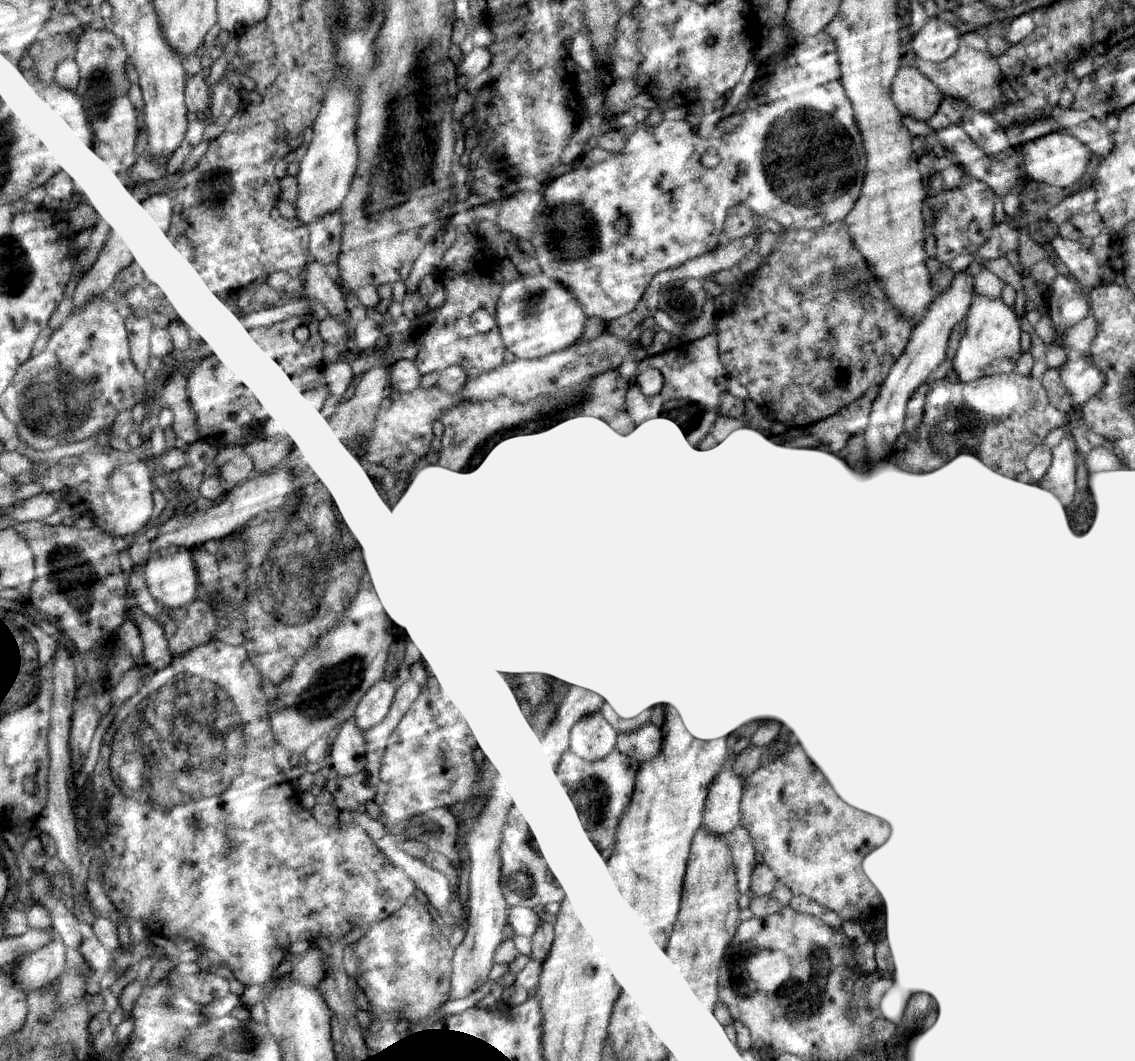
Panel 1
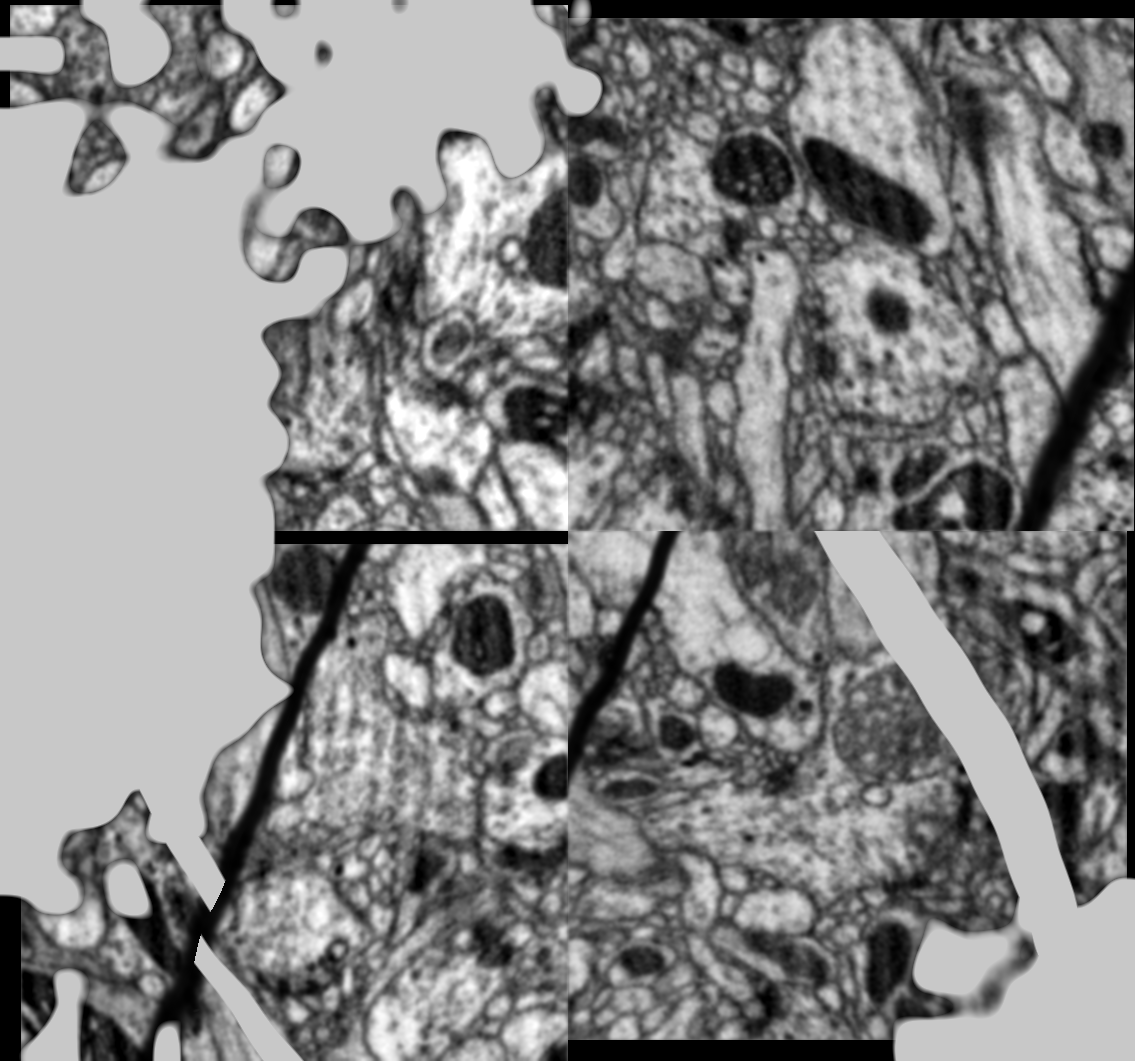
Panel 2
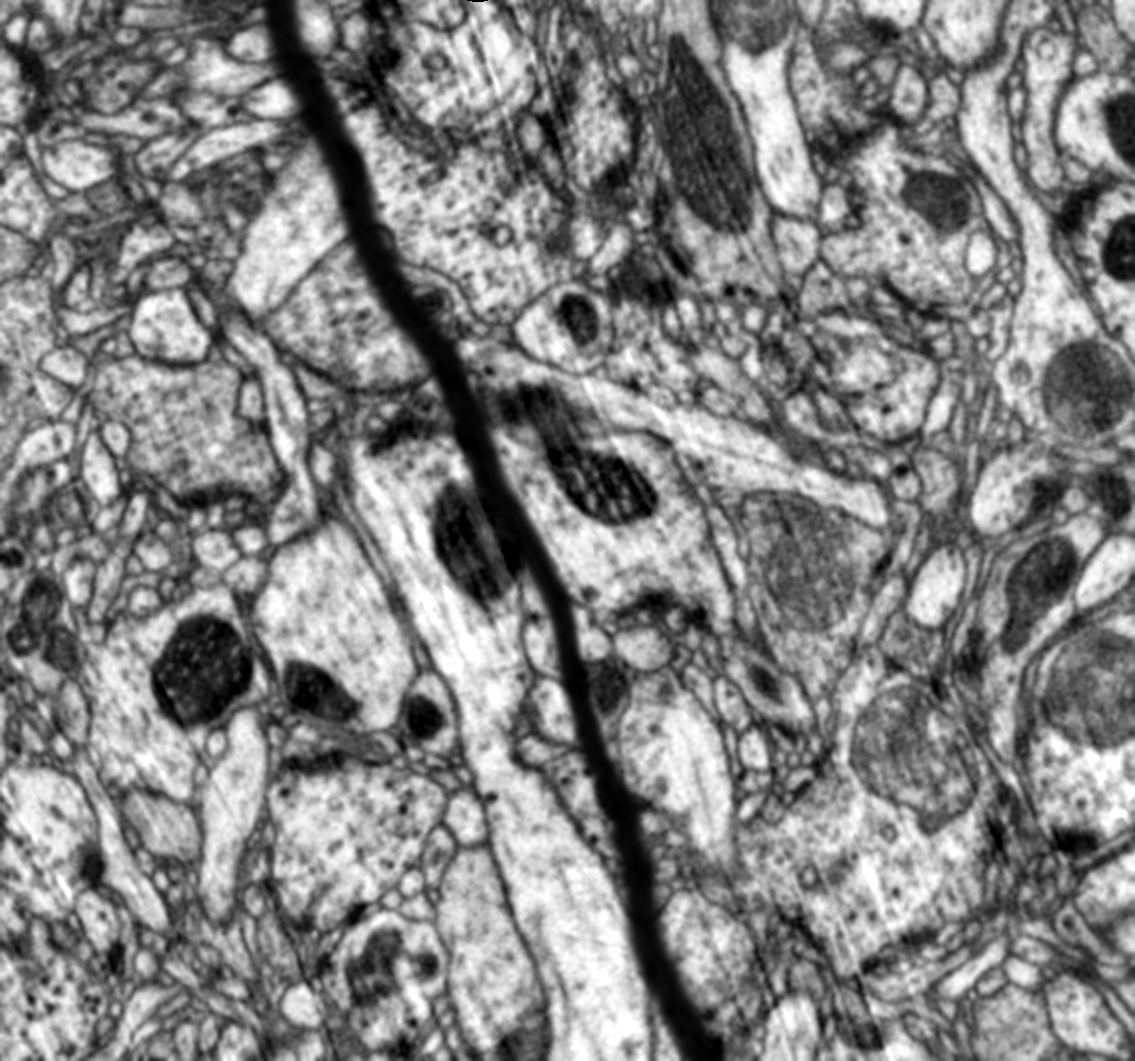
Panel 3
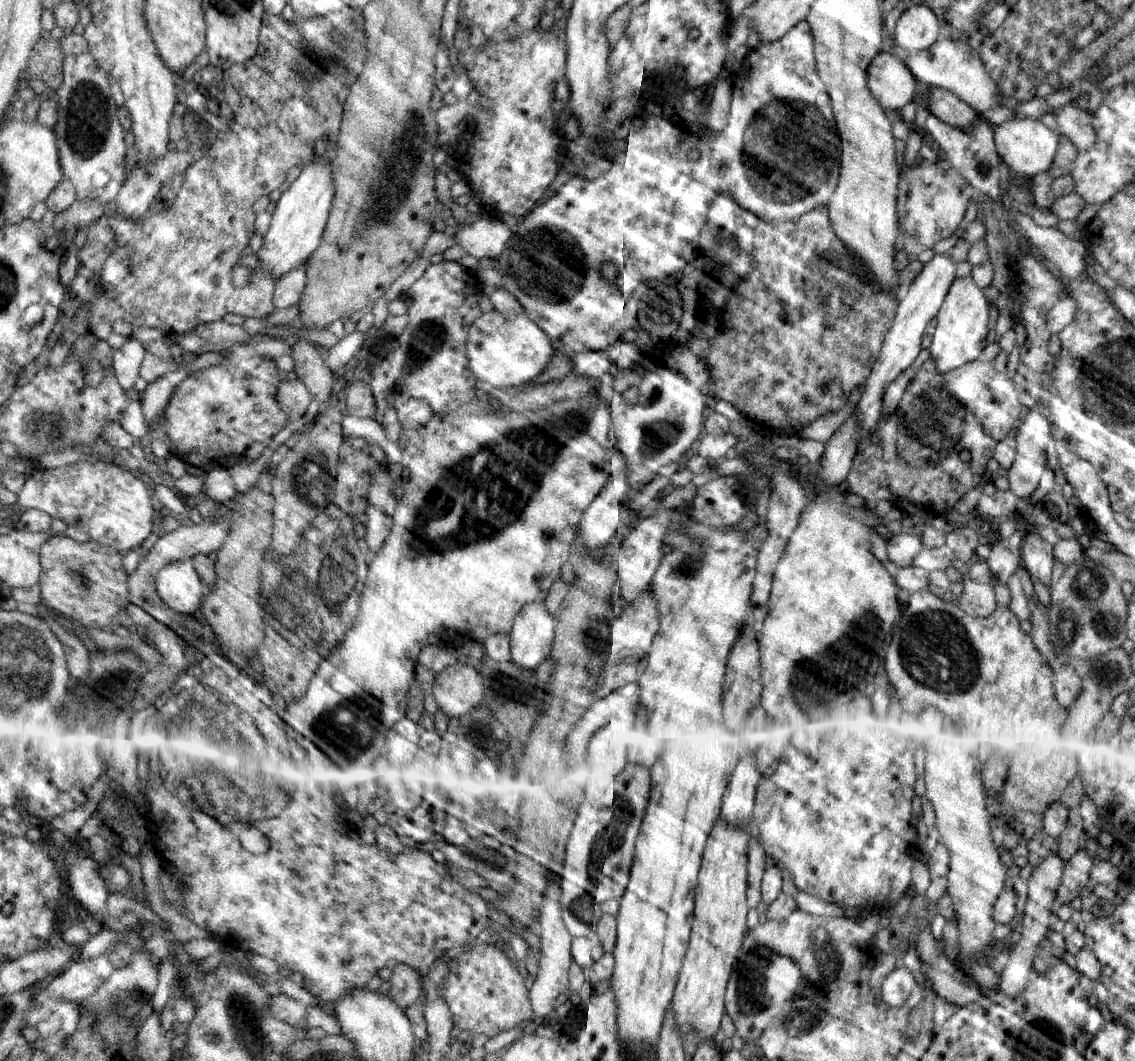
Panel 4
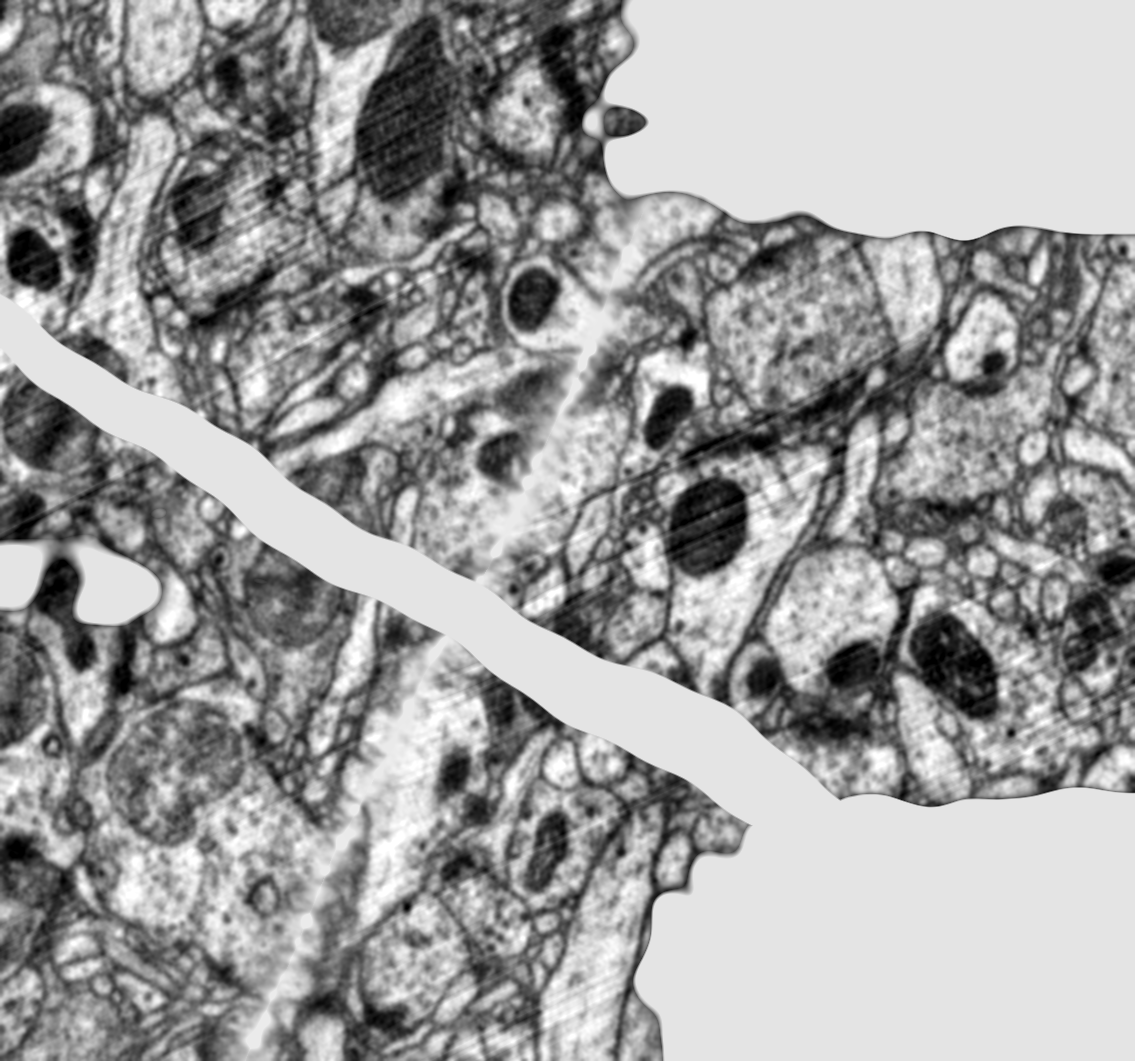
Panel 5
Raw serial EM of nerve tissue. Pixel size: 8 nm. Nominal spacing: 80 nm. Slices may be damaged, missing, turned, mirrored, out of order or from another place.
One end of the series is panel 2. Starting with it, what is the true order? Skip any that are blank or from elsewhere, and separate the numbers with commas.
2, 4, 1, 3, 5

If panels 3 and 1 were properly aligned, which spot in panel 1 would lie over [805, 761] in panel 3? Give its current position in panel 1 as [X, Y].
[294, 764]

